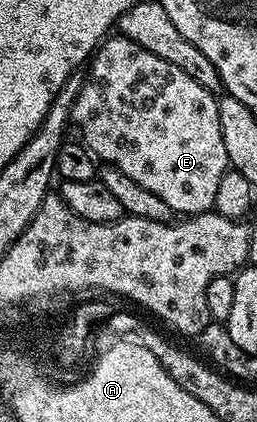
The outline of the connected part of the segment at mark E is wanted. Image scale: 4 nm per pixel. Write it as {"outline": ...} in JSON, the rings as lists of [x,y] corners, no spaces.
{"outline":[[[115,34],[100,43],[89,61],[83,85],[73,102],[71,124],[96,161],[111,164],[121,170],[121,174],[133,178],[133,182],[145,186],[149,194],[157,194],[172,213],[194,218],[200,212],[214,209],[217,186],[229,171],[218,109],[216,93],[193,82],[185,70],[177,70],[173,62],[165,62],[165,58],[149,54],[149,50],[137,46],[137,42],[129,42],[129,38]]]}

